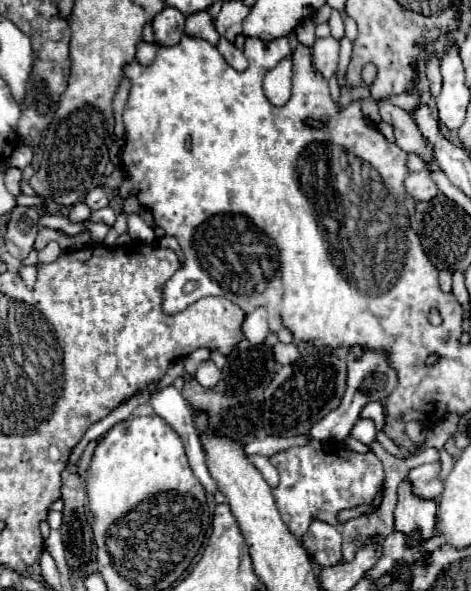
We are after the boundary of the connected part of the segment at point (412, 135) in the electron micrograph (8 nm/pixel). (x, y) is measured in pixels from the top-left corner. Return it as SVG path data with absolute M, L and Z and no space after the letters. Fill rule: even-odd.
M383 99L377 101L377 107L379 107L381 119L393 127L393 131L395 131L395 143L403 151L419 155L429 171L437 171L439 165L433 159L433 151L427 145L427 141L423 139L423 135L419 133L417 125L409 117L409 113L403 111L403 109L399 109L399 107L395 107L395 105L391 105L391 103L387 103L387 101L383 101Z

